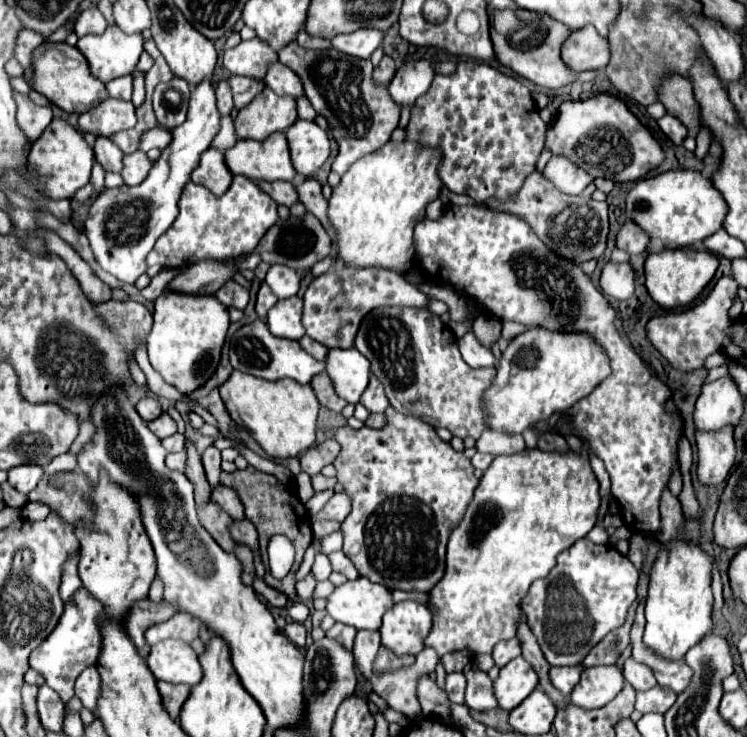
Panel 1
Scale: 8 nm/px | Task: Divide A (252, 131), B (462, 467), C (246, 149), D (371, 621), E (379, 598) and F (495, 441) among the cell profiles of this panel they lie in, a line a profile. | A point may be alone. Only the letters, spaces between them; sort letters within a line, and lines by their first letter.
A
B
C
D E
F

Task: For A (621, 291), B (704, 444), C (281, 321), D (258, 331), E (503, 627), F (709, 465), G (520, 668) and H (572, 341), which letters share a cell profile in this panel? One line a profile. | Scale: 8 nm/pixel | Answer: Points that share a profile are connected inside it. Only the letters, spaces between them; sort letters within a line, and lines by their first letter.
A
B F
C
D
E
G
H

